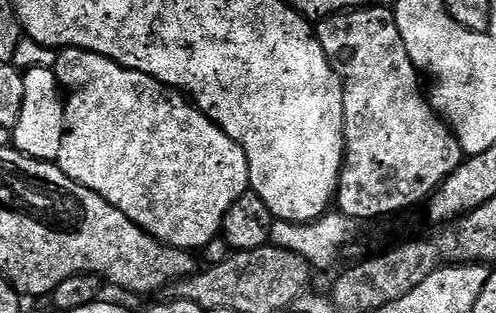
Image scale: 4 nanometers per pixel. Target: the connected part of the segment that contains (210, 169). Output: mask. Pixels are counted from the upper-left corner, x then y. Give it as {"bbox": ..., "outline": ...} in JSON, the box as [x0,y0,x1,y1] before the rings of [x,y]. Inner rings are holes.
{"bbox":[51,48,250,252],"outline":[[[65,48],[60,51],[61,54],[57,58],[57,63],[52,63],[51,69],[57,73],[57,81],[61,83],[64,93],[67,95],[65,98],[65,135],[63,136],[63,144],[59,148],[59,156],[57,157],[56,164],[62,170],[67,177],[71,180],[75,180],[79,184],[83,184],[87,188],[91,188],[99,196],[103,196],[103,200],[107,200],[115,208],[119,208],[119,212],[123,212],[128,216],[128,218],[136,224],[139,228],[143,228],[151,235],[152,238],[157,238],[161,242],[164,242],[166,246],[173,246],[176,250],[187,250],[190,252],[201,252],[207,244],[211,244],[211,240],[215,240],[222,233],[225,217],[227,212],[231,212],[231,208],[237,201],[243,197],[243,195],[250,193],[249,188],[249,169],[247,168],[247,156],[243,152],[243,148],[235,140],[231,140],[231,136],[227,136],[227,132],[223,132],[221,127],[213,123],[209,117],[204,114],[201,110],[198,110],[196,106],[193,105],[192,101],[186,95],[182,94],[179,90],[172,90],[169,86],[164,86],[164,84],[157,78],[152,78],[147,76],[143,72],[138,70],[132,70],[126,66],[120,66],[118,62],[113,62],[109,58],[104,58],[99,56],[95,52],[90,50],[79,50],[76,48]]]}

